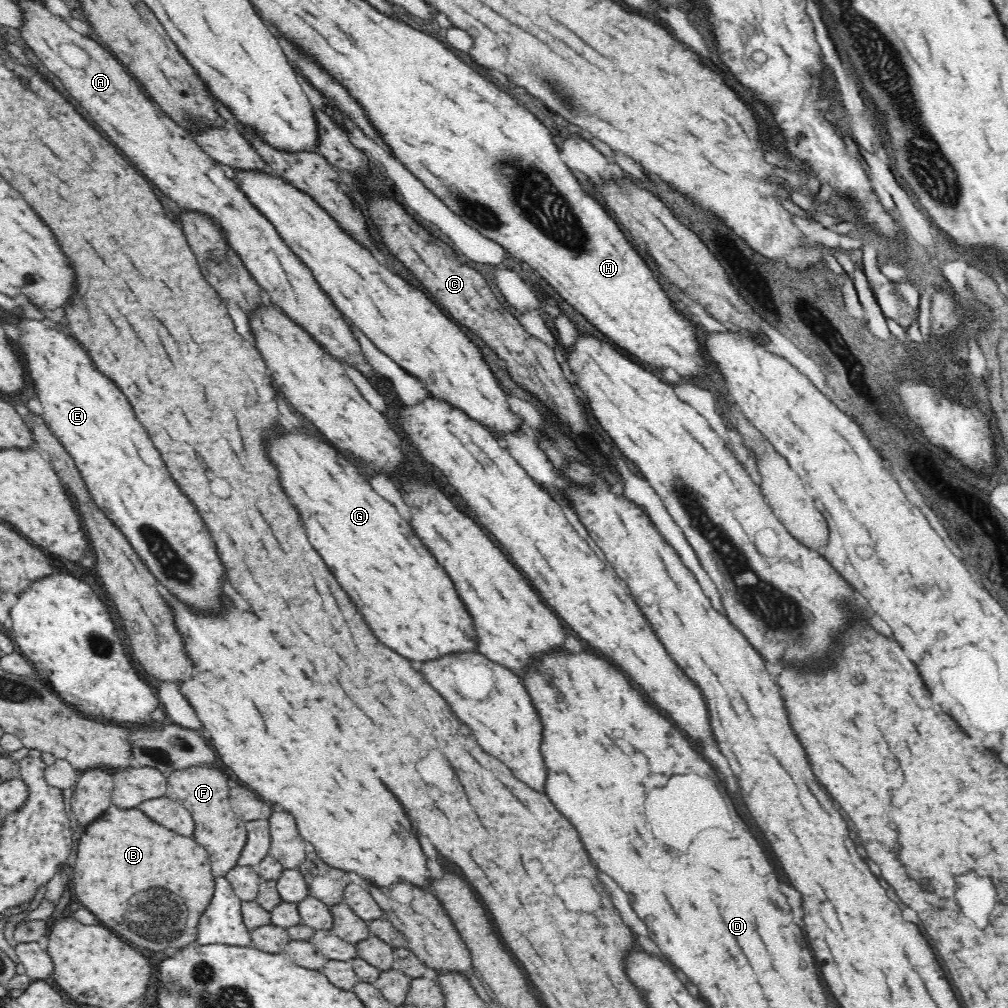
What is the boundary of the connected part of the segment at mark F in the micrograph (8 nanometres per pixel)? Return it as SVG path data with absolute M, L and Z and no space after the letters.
M190 766L184 770L174 770L167 776L168 792L166 796L172 800L180 800L196 820L196 842L202 844L210 854L211 873L214 877L225 874L237 865L237 860L246 844L247 828L230 806L230 788L228 776L218 772L216 768L206 766Z

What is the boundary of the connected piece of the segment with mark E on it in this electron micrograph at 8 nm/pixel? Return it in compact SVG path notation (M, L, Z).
M24 316L16 326L22 332L16 344L42 402L43 419L75 460L96 505L128 536L150 572L171 594L197 608L200 604L216 604L220 574L224 574L216 546L204 532L204 522L196 516L192 504L172 484L160 454L136 420L126 396L94 368L90 354L74 336L66 336L56 328L58 322Z

